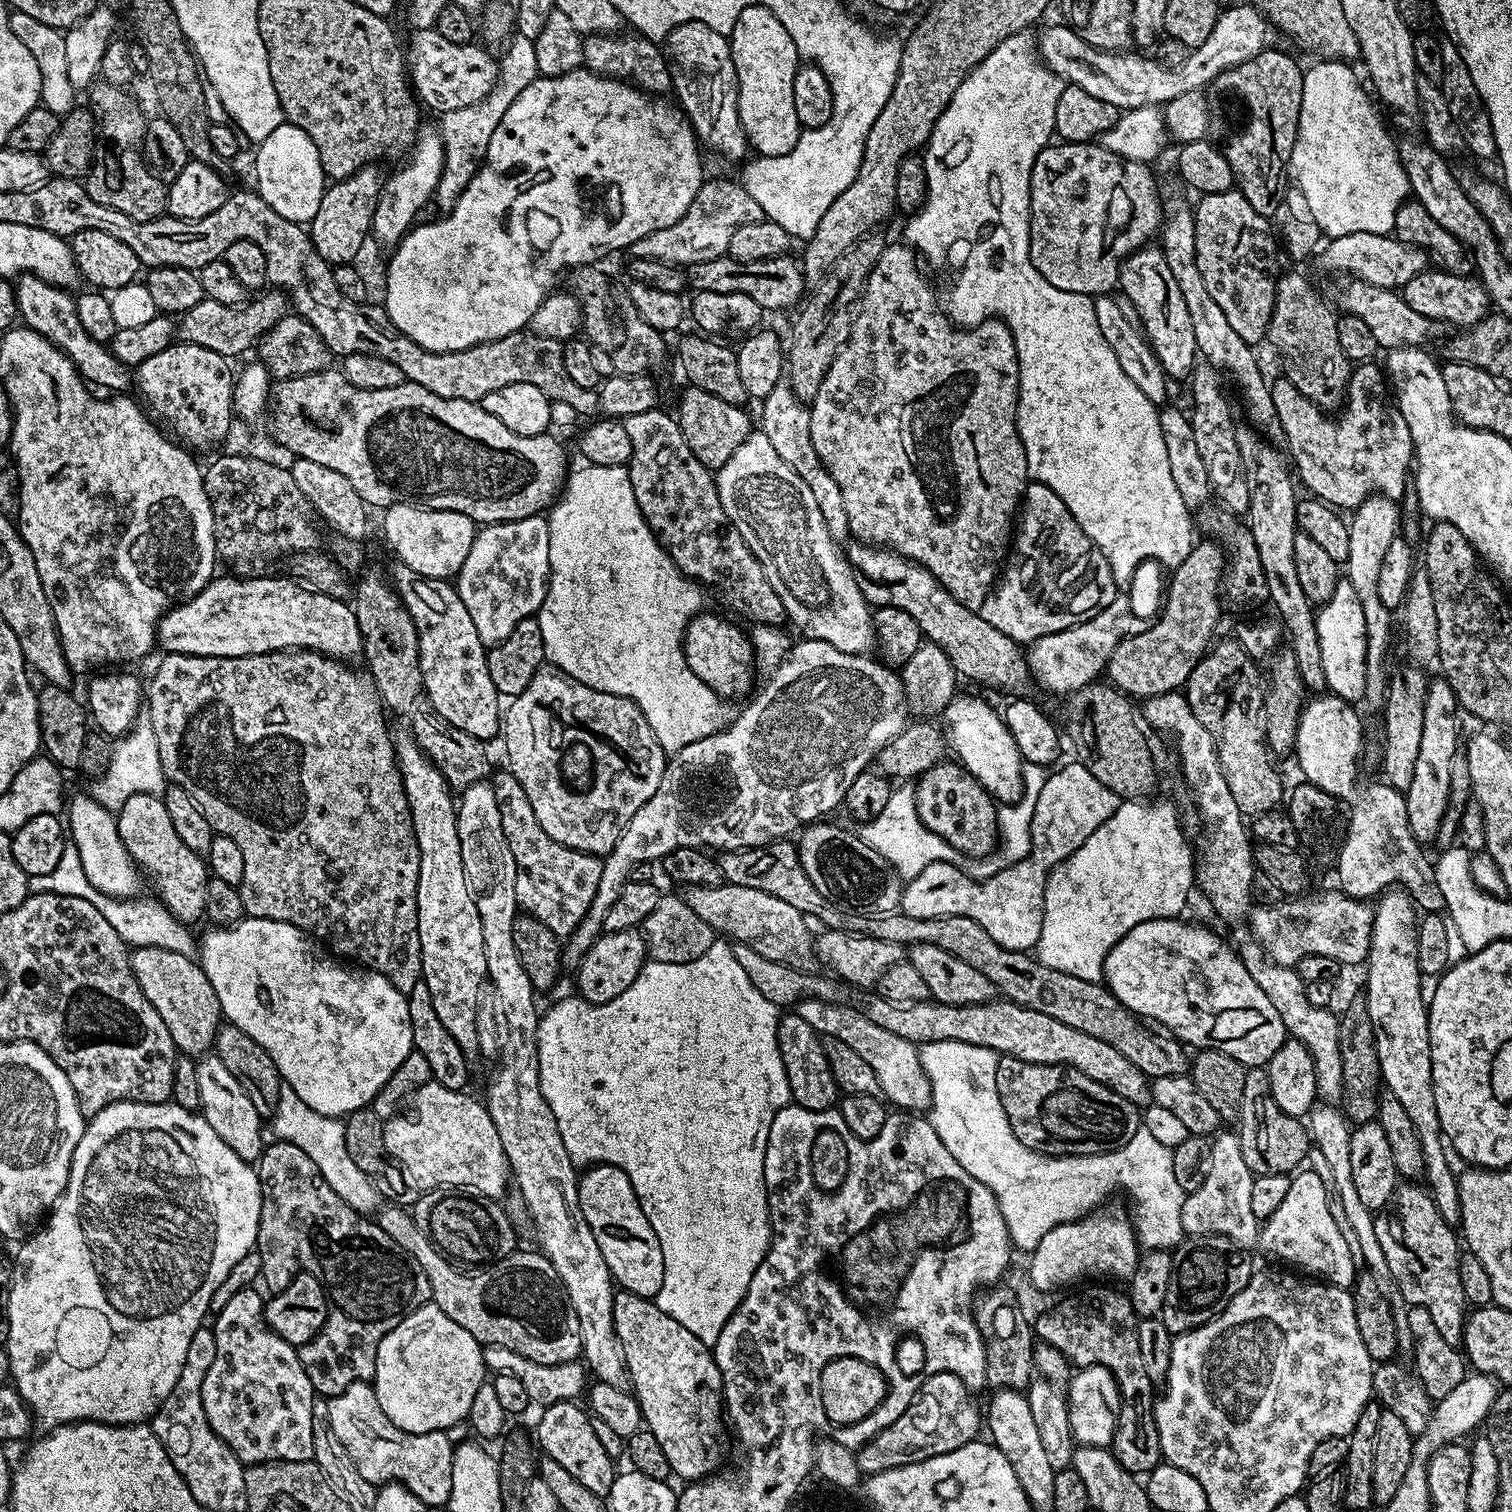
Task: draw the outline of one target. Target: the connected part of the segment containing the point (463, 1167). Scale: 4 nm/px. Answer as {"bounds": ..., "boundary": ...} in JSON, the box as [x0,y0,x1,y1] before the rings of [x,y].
{"bounds":[384,1079,510,1202],"boundary":[[[431,1079],[416,1092],[407,1111],[384,1121],[386,1150],[400,1165],[406,1187],[413,1187],[421,1194],[437,1190],[471,1190],[488,1202],[496,1202],[492,1200],[498,1199],[507,1190],[508,1184],[510,1188],[510,1169],[502,1150],[502,1138],[498,1138],[498,1130],[487,1107],[468,1095],[467,1091],[446,1090],[446,1086]]]}

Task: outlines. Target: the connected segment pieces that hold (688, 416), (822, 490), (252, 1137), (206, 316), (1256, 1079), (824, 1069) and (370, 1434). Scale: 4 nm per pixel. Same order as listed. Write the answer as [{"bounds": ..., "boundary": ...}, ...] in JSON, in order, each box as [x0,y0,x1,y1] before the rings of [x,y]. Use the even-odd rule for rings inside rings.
[{"bounds":[678,387,754,470],"boundary":[[[685,387],[680,396],[680,414],[678,421],[686,446],[694,450],[694,458],[706,467],[719,470],[724,463],[730,461],[730,456],[742,445],[744,439],[754,430],[754,420],[744,413],[739,404],[722,402],[722,398],[714,398],[714,394],[706,394],[706,390]]]},{"bounds":[758,382,849,542],"boundary":[[[782,382],[774,386],[774,390],[763,401],[764,413],[758,416],[759,427],[764,431],[766,437],[770,438],[774,451],[778,453],[778,458],[798,474],[800,483],[810,488],[814,494],[814,502],[818,502],[818,510],[822,510],[822,522],[826,522],[826,530],[837,542],[844,542],[849,539],[848,515],[842,506],[842,490],[838,490],[838,482],[824,468],[823,462],[818,458],[814,446],[810,440],[810,408],[792,393],[792,388],[788,382]]]},{"bounds":[195,1054,266,1162],"boundary":[[[205,1054],[195,1063],[200,1115],[206,1118],[206,1122],[210,1122],[214,1134],[218,1134],[218,1138],[222,1138],[222,1142],[226,1142],[226,1146],[230,1146],[230,1150],[238,1154],[238,1158],[249,1162],[259,1161],[266,1147],[266,1139],[264,1140],[264,1132],[260,1129],[262,1118],[254,1102],[246,1098],[246,1090],[238,1086],[238,1078],[234,1078],[234,1074],[226,1070],[226,1065],[215,1054]]]},{"bounds":[176,291,289,358],"boundary":[[[265,291],[255,297],[257,300],[252,298],[238,305],[223,305],[221,302],[205,298],[179,317],[176,335],[183,343],[206,346],[206,350],[214,350],[229,358],[240,356],[251,348],[253,351],[261,338],[289,311],[289,297],[283,291],[275,291]]]},{"bounds":[1238,1067,1310,1176],"boundary":[[[1267,1067],[1248,1068],[1246,1086],[1242,1086],[1242,1098],[1238,1105],[1239,1112],[1238,1135],[1242,1158],[1246,1158],[1246,1166],[1250,1166],[1256,1176],[1282,1172],[1292,1174],[1307,1161],[1310,1137],[1305,1121],[1299,1116],[1286,1114],[1278,1106],[1278,1102],[1274,1102]]]},{"bounds":[778,1010,842,1110],"boundary":[[[795,1010],[781,1015],[778,1024],[778,1050],[782,1054],[782,1066],[786,1066],[786,1078],[790,1082],[791,1103],[806,1110],[826,1110],[837,1107],[842,1093],[834,1082],[834,1070],[826,1060],[824,1042],[814,1026],[809,1026]]]},{"bounds":[328,1382,454,1510],"boundary":[[[368,1382],[351,1384],[346,1390],[342,1390],[342,1394],[331,1397],[328,1400],[328,1422],[334,1434],[345,1446],[347,1453],[350,1454],[350,1458],[353,1459],[358,1473],[362,1474],[362,1478],[368,1483],[375,1486],[401,1484],[403,1488],[410,1490],[410,1494],[414,1494],[414,1498],[418,1498],[432,1510],[443,1509],[447,1505],[452,1485],[452,1453],[454,1451],[453,1441],[448,1441],[447,1431],[407,1433],[406,1430],[399,1429],[382,1412],[373,1385]]]}]

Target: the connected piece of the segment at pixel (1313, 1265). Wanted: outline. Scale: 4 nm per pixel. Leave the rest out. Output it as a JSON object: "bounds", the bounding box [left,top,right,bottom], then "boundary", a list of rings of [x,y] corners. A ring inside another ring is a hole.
{"bounds":[1258,1170,1358,1289],"boundary":[[[1300,1170],[1292,1176],[1290,1191],[1287,1192],[1282,1206],[1269,1220],[1260,1225],[1260,1239],[1258,1248],[1285,1260],[1293,1269],[1307,1274],[1312,1278],[1319,1278],[1329,1284],[1336,1284],[1340,1288],[1351,1289],[1356,1283],[1358,1267],[1357,1257],[1352,1254],[1350,1246],[1346,1244],[1345,1238],[1338,1230],[1331,1214],[1329,1185],[1318,1178],[1318,1174],[1311,1170]]]}

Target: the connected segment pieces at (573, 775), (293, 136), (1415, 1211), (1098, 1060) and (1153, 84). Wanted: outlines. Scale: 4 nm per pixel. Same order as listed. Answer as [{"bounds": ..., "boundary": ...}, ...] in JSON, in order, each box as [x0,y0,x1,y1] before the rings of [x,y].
[{"bounds":[502,666,666,857],"boundary":[[[543,666],[537,670],[530,684],[517,696],[511,697],[509,706],[502,716],[502,739],[504,738],[504,752],[508,755],[507,771],[519,782],[530,806],[534,810],[534,818],[538,818],[538,826],[554,838],[554,842],[565,844],[567,848],[573,848],[579,852],[588,852],[592,856],[607,857],[607,852],[616,848],[620,835],[629,831],[630,825],[635,821],[638,809],[645,802],[654,798],[654,790],[658,790],[658,782],[662,782],[662,774],[666,763],[666,754],[660,745],[660,738],[654,734],[652,723],[646,722],[644,712],[630,698],[622,698],[618,694],[606,694],[602,690],[594,690],[587,682],[576,680],[571,674],[564,672],[562,668],[555,666]]]},{"bounds":[255,122,326,225],"boundary":[[[287,122],[278,126],[270,138],[259,141],[256,152],[255,191],[267,202],[277,217],[289,220],[292,224],[311,225],[314,214],[318,214],[318,205],[326,187],[326,177],[322,162],[318,158],[318,146],[310,142],[306,130]]]},{"bounds":[1376,1182,1470,1348],"boundary":[[[1420,1182],[1401,1183],[1390,1211],[1377,1216],[1380,1217],[1376,1220],[1376,1244],[1384,1255],[1384,1264],[1405,1305],[1425,1307],[1444,1339],[1451,1346],[1460,1348],[1464,1342],[1464,1322],[1470,1305],[1463,1294],[1459,1277],[1462,1244],[1460,1247],[1456,1241],[1457,1229],[1448,1224],[1442,1214],[1438,1214],[1438,1206],[1434,1206],[1427,1187]]]},{"bounds":[918,998,1153,1110],"boundary":[[[929,998],[918,1004],[918,1010],[919,1041],[923,1044],[957,1040],[970,1042],[970,1046],[986,1046],[1000,1056],[1013,1056],[1031,1064],[1063,1064],[1084,1072],[1088,1078],[1094,1078],[1099,1084],[1122,1094],[1122,1098],[1141,1110],[1153,1105],[1149,1077],[1134,1062],[1130,1062],[1130,1058],[1118,1054],[1110,1042],[1090,1038],[1090,1034],[1082,1034],[1082,1030],[1074,1030],[1074,1026],[1066,1026],[1066,1022],[1058,1022],[1058,1018],[1050,1018],[1050,1014],[1038,1014],[1038,1010],[1023,1008],[1003,998],[985,1004],[962,1006],[943,1004]]]},{"bounds":[1038,24,1165,110],"boundary":[[[1060,24],[1046,29],[1038,36],[1039,59],[1050,71],[1068,84],[1086,90],[1086,94],[1094,94],[1094,98],[1102,98],[1102,102],[1110,102],[1110,106],[1121,110],[1165,103],[1164,68],[1158,61],[1151,60],[1148,54],[1135,56],[1132,50],[1103,52],[1101,48],[1086,43],[1075,28]]]}]

